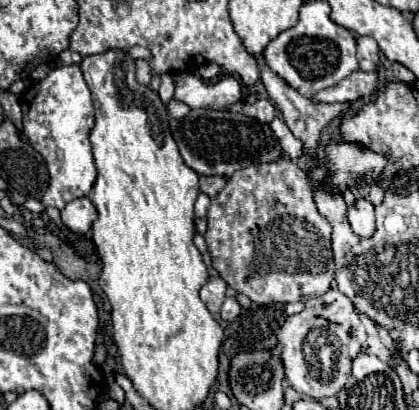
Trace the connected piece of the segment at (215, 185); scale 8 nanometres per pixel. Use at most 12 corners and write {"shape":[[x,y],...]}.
{"shape":[[203,175],[199,179],[201,191],[215,197],[223,185],[225,177]]}

